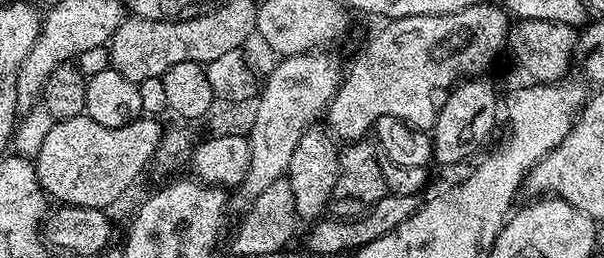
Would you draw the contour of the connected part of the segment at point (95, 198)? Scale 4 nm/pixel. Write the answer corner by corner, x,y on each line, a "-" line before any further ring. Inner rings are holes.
85,113
72,119
53,122
34,158
39,185
53,202
107,210
108,205
114,204
133,185
147,165
155,160
165,130
163,124
158,122
160,121
154,117
139,117
125,127
110,128
95,122

